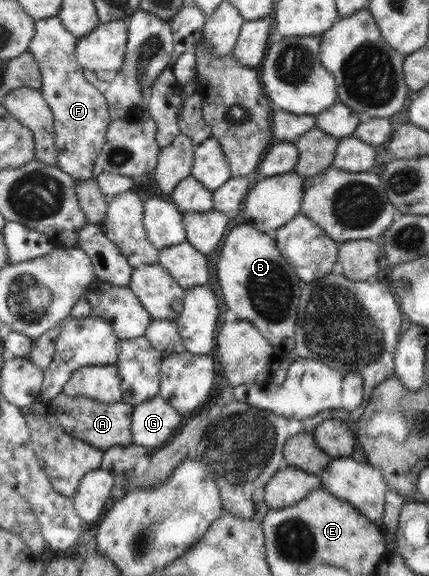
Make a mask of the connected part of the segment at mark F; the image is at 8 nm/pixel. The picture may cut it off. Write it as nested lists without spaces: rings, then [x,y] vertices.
[[[58,16],[39,19],[35,23],[35,36],[32,36],[28,51],[35,57],[39,71],[41,71],[41,94],[45,102],[53,111],[53,127],[55,127],[55,147],[57,147],[57,166],[67,172],[79,185],[81,179],[93,178],[93,166],[95,160],[105,142],[107,142],[107,130],[110,124],[108,104],[105,95],[95,88],[83,74],[84,68],[77,62],[75,56],[77,38],[71,34],[61,23]]]

